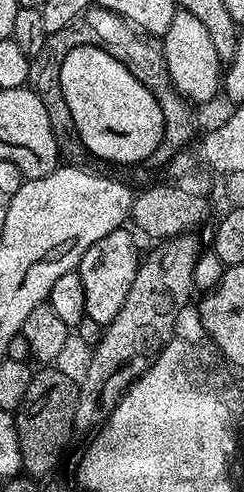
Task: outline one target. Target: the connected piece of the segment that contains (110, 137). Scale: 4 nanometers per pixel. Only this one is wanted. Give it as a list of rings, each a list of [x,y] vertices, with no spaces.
[[[78,46],[62,63],[61,91],[73,114],[81,141],[92,157],[108,160],[111,166],[134,166],[150,161],[163,138],[161,107],[157,99],[105,50],[97,46]]]

